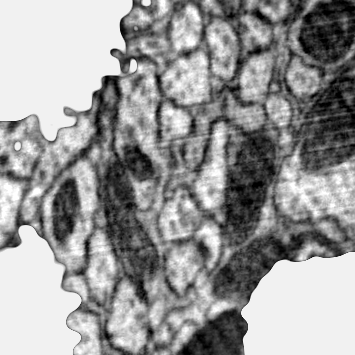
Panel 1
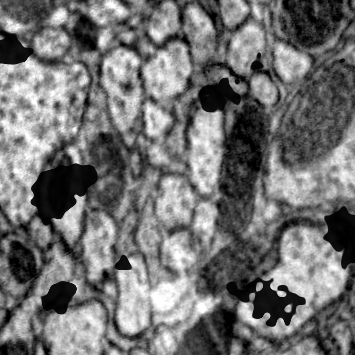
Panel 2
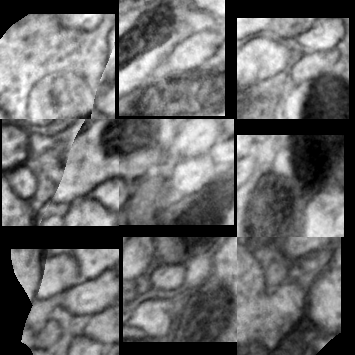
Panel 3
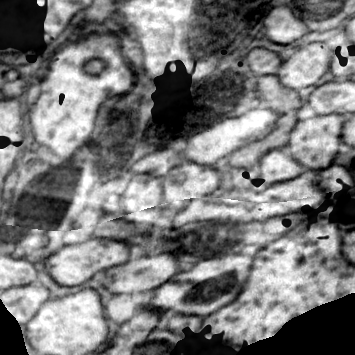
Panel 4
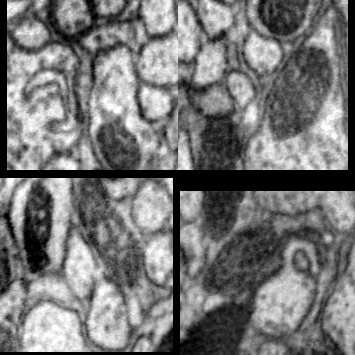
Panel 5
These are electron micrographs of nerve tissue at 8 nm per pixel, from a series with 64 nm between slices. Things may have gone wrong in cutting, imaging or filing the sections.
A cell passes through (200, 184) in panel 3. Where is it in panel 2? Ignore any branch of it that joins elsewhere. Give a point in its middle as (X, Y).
(206, 150)

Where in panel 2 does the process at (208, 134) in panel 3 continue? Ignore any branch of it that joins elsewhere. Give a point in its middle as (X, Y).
(174, 208)

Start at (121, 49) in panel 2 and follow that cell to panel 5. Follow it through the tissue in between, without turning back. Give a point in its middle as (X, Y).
(125, 143)

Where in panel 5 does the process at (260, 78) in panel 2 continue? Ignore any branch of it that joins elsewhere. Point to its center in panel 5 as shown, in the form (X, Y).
(242, 90)

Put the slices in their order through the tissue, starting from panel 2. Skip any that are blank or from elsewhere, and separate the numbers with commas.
2, 4, 1, 5, 3

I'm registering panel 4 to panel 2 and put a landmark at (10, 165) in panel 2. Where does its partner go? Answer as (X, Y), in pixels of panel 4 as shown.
(261, 323)

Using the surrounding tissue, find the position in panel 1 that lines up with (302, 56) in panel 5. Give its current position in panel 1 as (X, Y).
(342, 88)

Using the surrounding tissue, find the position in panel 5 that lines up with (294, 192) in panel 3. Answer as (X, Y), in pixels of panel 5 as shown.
(247, 293)

